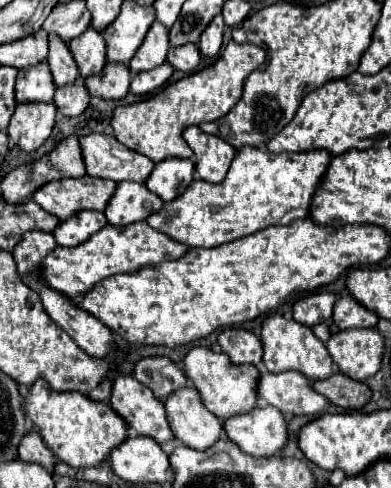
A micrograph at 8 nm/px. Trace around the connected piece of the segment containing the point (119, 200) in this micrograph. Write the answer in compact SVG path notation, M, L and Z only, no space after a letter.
M119 182L103 214L107 216L109 224L127 226L127 224L145 220L149 214L157 212L161 206L163 206L163 200L157 194L149 192L145 184Z

